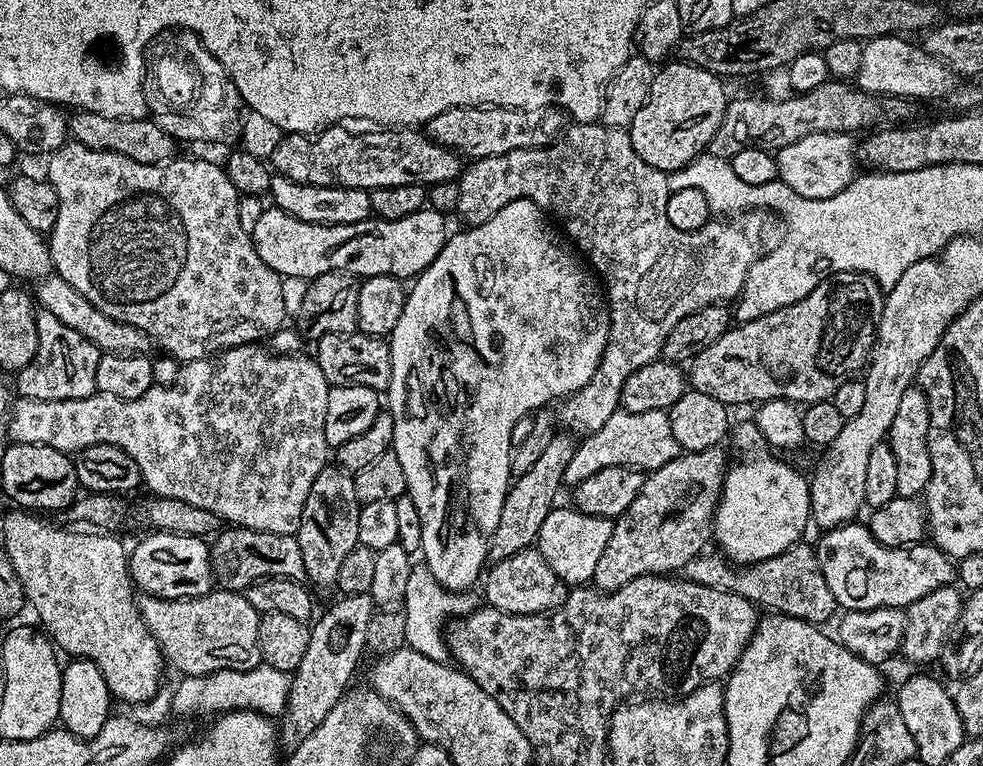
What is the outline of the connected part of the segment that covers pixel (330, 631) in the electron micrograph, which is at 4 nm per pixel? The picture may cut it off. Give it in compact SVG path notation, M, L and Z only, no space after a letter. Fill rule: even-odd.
M368 594L341 595L310 628L310 646L306 646L306 654L292 676L292 685L288 695L288 704L284 715L278 720L278 740L285 749L297 748L343 701L349 691L348 683L356 672L356 663L360 655L365 655L366 626L370 626L370 618L374 611L372 598Z

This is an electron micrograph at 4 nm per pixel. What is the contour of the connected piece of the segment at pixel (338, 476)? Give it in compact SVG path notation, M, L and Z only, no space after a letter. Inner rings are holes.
M325 466L318 478L314 478L310 494L306 494L306 506L302 506L300 525L294 535L302 550L304 575L313 589L335 589L338 569L342 567L346 554L359 545L358 514L361 502L358 494L354 494L352 477L353 473L339 466Z

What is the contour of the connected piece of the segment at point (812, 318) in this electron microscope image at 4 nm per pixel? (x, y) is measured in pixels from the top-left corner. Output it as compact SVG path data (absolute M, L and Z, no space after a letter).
M833 272L831 276L821 280L818 286L814 286L814 290L810 290L810 294L806 294L806 298L802 298L790 306L782 306L782 310L774 310L762 318L754 318L745 324L737 323L735 326L729 327L728 332L722 334L722 338L718 338L718 342L710 342L710 346L706 346L706 350L702 350L702 354L695 356L687 365L687 383L695 391L710 394L710 398L718 398L718 402L729 406L735 406L735 404L756 406L765 400L790 400L797 406L807 406L823 400L831 400L832 395L838 390L838 386L842 386L842 382L857 379L865 371L872 348L876 344L876 327L880 324L885 295L885 289L881 288L880 283L864 272Z

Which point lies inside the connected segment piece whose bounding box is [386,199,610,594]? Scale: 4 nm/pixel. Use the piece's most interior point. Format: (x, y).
(507, 318)

